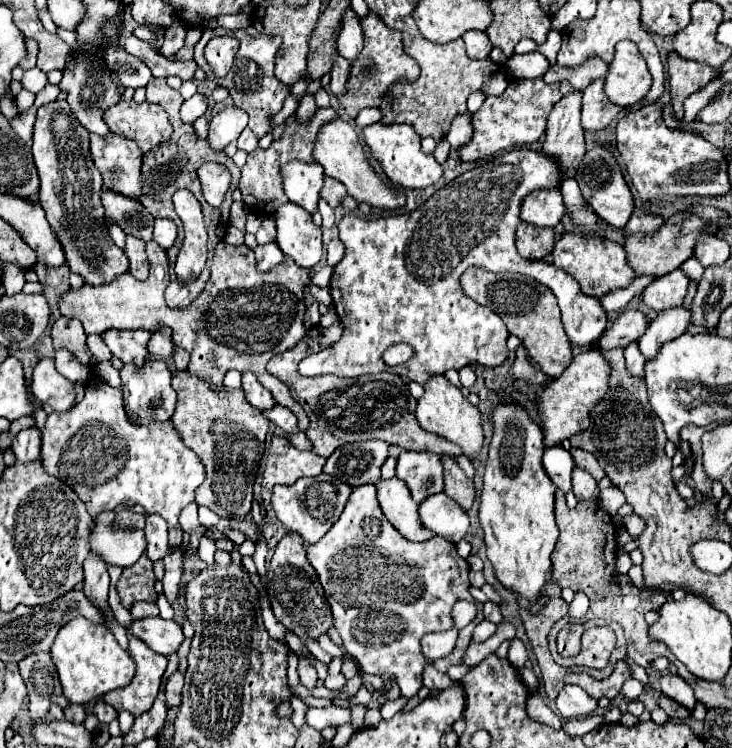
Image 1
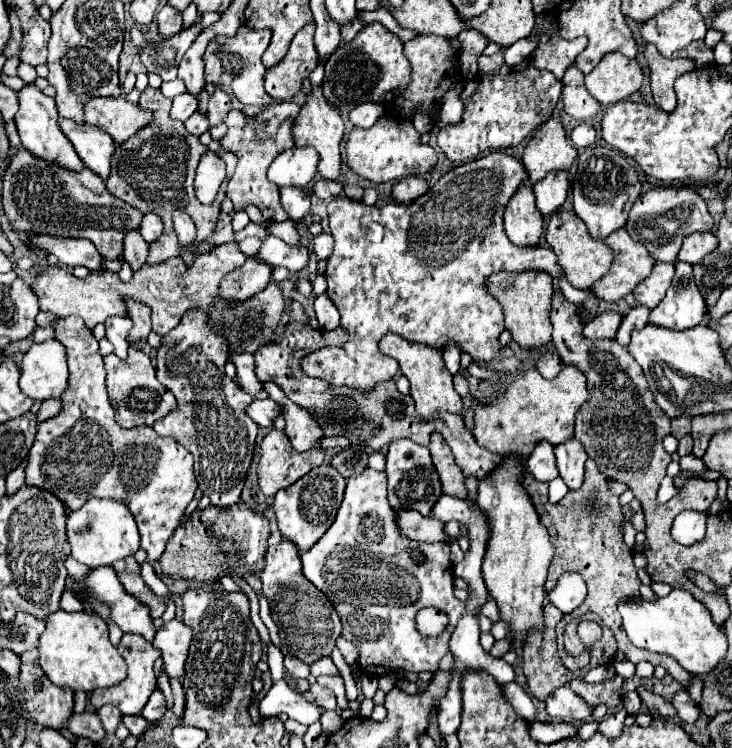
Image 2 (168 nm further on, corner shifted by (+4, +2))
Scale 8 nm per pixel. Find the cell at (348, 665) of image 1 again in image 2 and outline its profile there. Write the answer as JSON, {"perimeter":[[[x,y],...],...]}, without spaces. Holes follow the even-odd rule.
{"perimeter":[[[340,636],[336,641],[336,646],[340,650],[341,655],[349,666],[357,663],[359,651],[356,646]]]}

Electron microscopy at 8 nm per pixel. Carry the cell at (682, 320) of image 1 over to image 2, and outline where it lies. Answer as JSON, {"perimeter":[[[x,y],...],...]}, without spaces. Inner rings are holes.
{"perimeter":[[[678,261],[674,267],[676,267],[676,273],[672,277],[672,283],[670,283],[664,299],[658,303],[658,307],[652,309],[650,323],[664,325],[668,329],[690,329],[690,327],[700,325],[706,319],[708,305],[706,305],[702,293],[698,291],[698,287],[696,287],[696,281],[694,281],[694,275],[692,275],[692,265]]]}

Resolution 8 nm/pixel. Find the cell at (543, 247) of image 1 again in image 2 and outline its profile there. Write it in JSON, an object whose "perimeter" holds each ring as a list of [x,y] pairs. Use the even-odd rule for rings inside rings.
{"perimeter":[[[522,181],[518,191],[512,195],[504,209],[504,229],[512,243],[516,245],[538,245],[542,231],[544,231],[544,219],[540,211],[536,209],[536,199],[532,193],[532,185]]]}

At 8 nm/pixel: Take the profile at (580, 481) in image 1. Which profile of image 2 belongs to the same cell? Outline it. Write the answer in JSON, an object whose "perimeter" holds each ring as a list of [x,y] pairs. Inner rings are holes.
{"perimeter":[[[568,439],[554,447],[556,455],[556,467],[560,477],[570,489],[580,489],[584,479],[584,461],[588,459],[584,445],[580,445],[578,439]]]}

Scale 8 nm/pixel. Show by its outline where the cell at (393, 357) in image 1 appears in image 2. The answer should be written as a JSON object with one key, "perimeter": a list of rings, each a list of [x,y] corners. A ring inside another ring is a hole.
{"perimeter":[[[388,333],[380,339],[380,351],[398,361],[402,375],[410,381],[410,395],[416,401],[416,411],[424,419],[434,417],[436,411],[450,411],[456,415],[462,413],[462,397],[456,393],[452,385],[452,373],[446,369],[440,349],[434,349],[424,343],[408,341],[396,333]]]}

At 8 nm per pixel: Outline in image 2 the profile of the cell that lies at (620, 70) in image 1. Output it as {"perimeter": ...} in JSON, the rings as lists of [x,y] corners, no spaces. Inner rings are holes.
{"perimeter":[[[610,53],[584,77],[584,85],[600,105],[612,105],[628,99],[640,89],[642,69],[636,59],[628,59],[622,53]]]}

